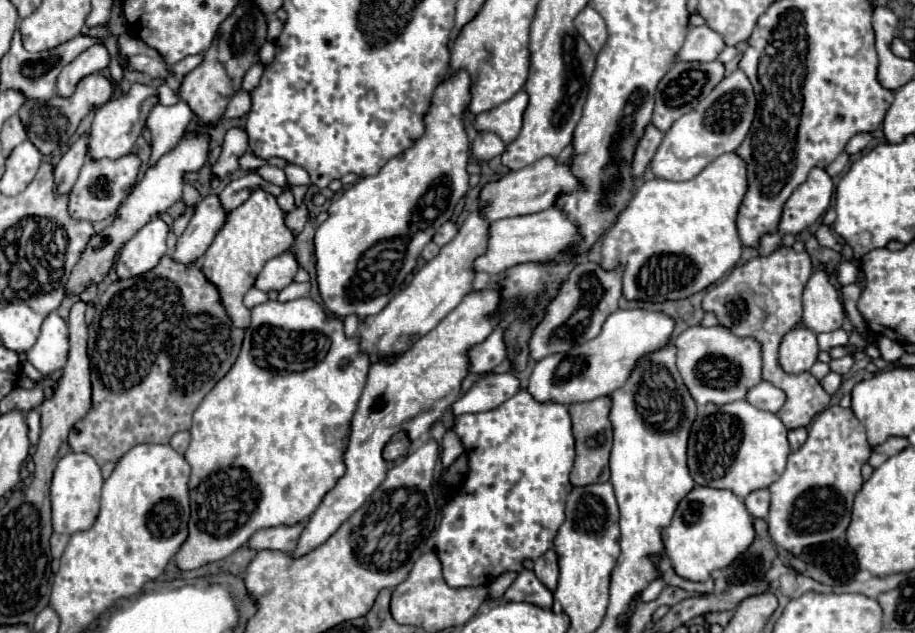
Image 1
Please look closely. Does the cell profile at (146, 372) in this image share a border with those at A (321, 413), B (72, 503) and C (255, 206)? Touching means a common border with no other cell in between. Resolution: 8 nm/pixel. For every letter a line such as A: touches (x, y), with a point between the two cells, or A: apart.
A: touches (218, 381)
B: touches (87, 453)
C: touches (219, 298)

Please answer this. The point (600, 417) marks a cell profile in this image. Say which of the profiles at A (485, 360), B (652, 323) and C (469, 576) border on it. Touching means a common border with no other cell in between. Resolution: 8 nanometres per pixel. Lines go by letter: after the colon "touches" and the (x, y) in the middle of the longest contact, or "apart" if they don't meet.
A: apart
B: touches (589, 400)
C: touches (574, 446)

